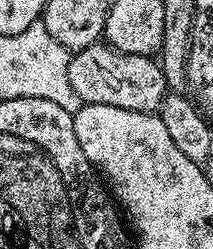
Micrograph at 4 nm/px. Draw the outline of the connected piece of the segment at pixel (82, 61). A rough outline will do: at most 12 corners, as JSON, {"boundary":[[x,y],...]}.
{"boundary":[[107,44],[68,59],[84,104],[159,111],[169,86],[152,56]]}

